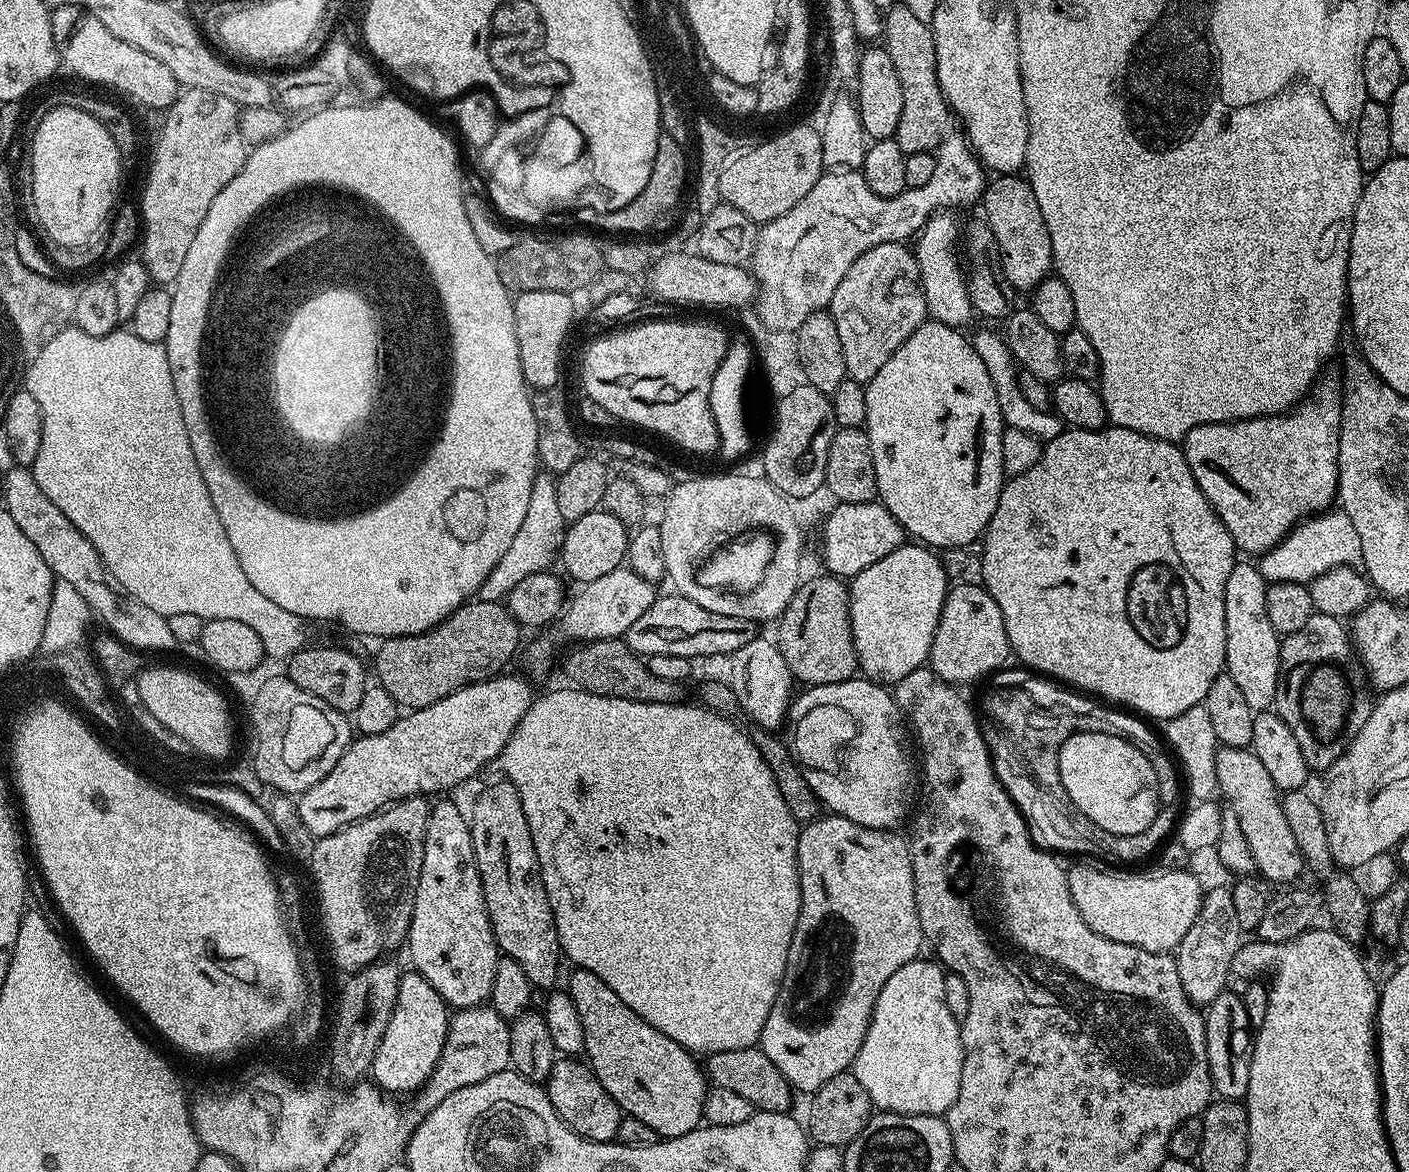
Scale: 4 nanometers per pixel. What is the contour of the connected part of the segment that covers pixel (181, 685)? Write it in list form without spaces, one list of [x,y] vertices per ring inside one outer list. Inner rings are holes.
[[[145,667],[143,671],[141,671],[140,675],[137,676],[137,688],[138,694],[141,695],[141,702],[145,704],[146,710],[150,712],[150,714],[154,714],[154,717],[158,718],[158,722],[162,724],[162,726],[166,727],[169,730],[175,730],[175,732],[180,732],[180,736],[182,738],[186,738],[187,740],[193,740],[193,742],[197,745],[197,747],[204,748],[206,754],[211,754],[212,756],[216,756],[220,759],[221,762],[228,760],[228,755],[232,752],[232,726],[234,726],[233,719],[223,719],[222,718],[222,706],[220,705],[220,699],[218,699],[219,694],[221,693],[221,689],[212,684],[207,684],[206,681],[203,680],[200,676],[195,676],[192,672],[183,672],[180,668],[148,668]]]

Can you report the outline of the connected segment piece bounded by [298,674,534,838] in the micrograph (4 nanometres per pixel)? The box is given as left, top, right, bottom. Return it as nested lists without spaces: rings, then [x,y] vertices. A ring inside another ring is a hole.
[[[508,675],[491,676],[481,684],[467,684],[430,706],[413,708],[396,719],[394,726],[382,734],[357,735],[342,758],[338,758],[334,770],[330,770],[322,782],[310,786],[310,790],[299,793],[300,821],[306,830],[310,830],[317,838],[329,836],[347,824],[372,816],[395,801],[411,796],[428,798],[431,792],[448,794],[455,784],[464,784],[471,776],[478,775],[503,752],[506,742],[510,742],[510,734],[514,734],[518,722],[522,722],[534,699],[530,685],[518,676]]]

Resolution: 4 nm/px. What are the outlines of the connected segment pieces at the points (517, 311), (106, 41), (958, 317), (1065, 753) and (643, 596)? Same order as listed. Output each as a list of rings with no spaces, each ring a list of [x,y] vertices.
[[[554,290],[522,292],[515,297],[512,309],[520,365],[529,389],[541,390],[557,387],[562,373],[560,355],[564,352],[564,339],[567,338],[575,317],[569,293]]]
[[[64,2],[61,8],[53,7],[51,14],[56,51],[63,67],[65,64],[74,75],[92,84],[117,88],[148,108],[171,108],[178,95],[178,85],[174,74],[170,74],[168,67],[158,62],[158,58],[146,54],[146,50],[138,50],[138,46],[130,46],[130,42],[122,42],[122,38],[114,38],[96,16],[70,2]]]
[[[951,211],[937,212],[931,216],[915,237],[914,255],[920,267],[920,285],[926,298],[928,316],[939,324],[960,328],[974,316],[962,256],[958,249],[962,244],[962,224],[955,220]]]
[[[1074,733],[1066,738],[1058,758],[1058,770],[1061,774],[1062,786],[1065,787],[1070,801],[1087,816],[1090,822],[1100,826],[1102,830],[1114,835],[1140,834],[1146,830],[1161,807],[1158,794],[1158,782],[1155,781],[1154,769],[1150,766],[1146,755],[1120,736],[1106,733]]]
[[[627,566],[610,570],[602,578],[594,578],[594,582],[583,585],[576,597],[569,599],[566,611],[563,613],[564,632],[572,642],[587,642],[589,640],[615,640],[650,610],[658,595],[657,585],[646,577],[640,576]]]

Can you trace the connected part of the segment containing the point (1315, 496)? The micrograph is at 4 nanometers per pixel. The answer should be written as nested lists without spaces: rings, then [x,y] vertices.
[[[1321,379],[1313,387],[1312,391],[1296,405],[1286,412],[1281,412],[1278,416],[1256,416],[1253,420],[1230,420],[1222,424],[1203,424],[1197,428],[1188,431],[1182,441],[1184,457],[1212,508],[1220,516],[1220,521],[1230,530],[1232,541],[1235,542],[1237,549],[1241,553],[1256,552],[1263,554],[1269,552],[1275,544],[1279,544],[1301,520],[1313,515],[1319,514],[1333,507],[1337,499],[1336,483],[1338,482],[1338,438],[1340,437],[1340,398],[1342,388],[1339,383],[1331,384],[1330,381]]]

